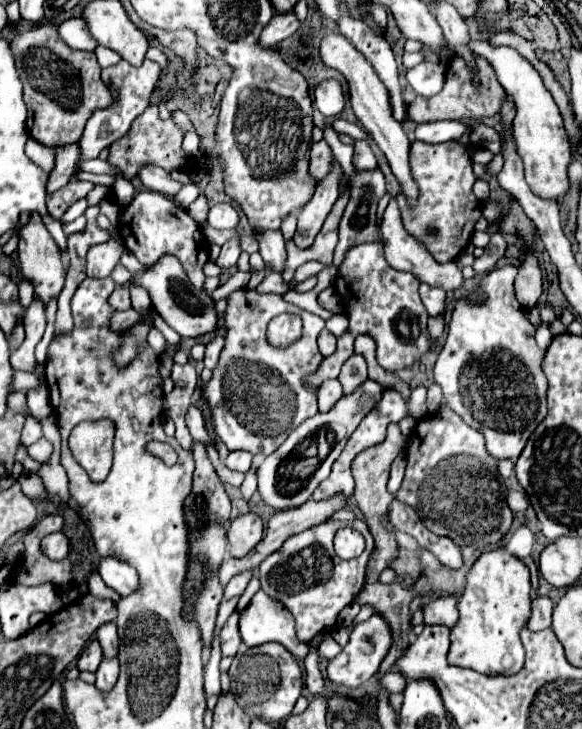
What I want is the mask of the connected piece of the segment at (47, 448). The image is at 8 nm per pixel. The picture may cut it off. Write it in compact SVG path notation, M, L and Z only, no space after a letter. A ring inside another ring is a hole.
M41 438L41 440L37 440L35 444L31 444L27 450L29 450L29 454L31 454L37 462L45 462L45 460L49 458L49 454L53 452L53 444L51 444L49 440Z

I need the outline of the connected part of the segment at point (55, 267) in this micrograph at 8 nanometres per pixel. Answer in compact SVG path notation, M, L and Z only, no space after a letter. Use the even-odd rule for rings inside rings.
M31 212L31 218L27 224L17 228L19 234L19 266L25 278L31 278L35 284L35 296L39 296L43 302L47 302L53 296L59 296L65 280L65 270L63 270L63 260L61 254L55 246L55 240L47 232L43 224L43 216L39 212Z

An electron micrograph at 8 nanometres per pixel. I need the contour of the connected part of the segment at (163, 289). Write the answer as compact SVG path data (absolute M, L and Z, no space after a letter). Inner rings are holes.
M169 254L163 256L159 262L153 266L147 266L143 272L133 274L129 286L116 287L109 297L109 305L117 311L125 311L131 308L130 288L131 286L141 286L149 292L153 308L161 314L161 318L177 330L183 338L195 338L203 336L207 332L213 332L217 328L217 312L215 312L215 302L205 290L197 290L191 286L187 272L183 270L183 264L177 258L171 258Z

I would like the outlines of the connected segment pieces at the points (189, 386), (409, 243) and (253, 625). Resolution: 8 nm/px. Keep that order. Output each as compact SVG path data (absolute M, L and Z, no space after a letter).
M191 362L187 364L173 364L173 382L175 382L175 388L171 394L165 396L165 414L169 418L173 418L175 426L177 426L177 432L175 432L175 438L177 442L185 448L185 450L191 450L191 434L185 426L185 412L195 396L195 388L199 386L199 374L195 370L195 366Z
M391 198L389 206L385 208L383 212L383 218L381 218L381 236L383 236L383 244L385 244L385 258L387 262L391 262L393 268L397 270L407 270L411 274L415 274L415 278L419 282L425 282L429 286L435 286L435 288L441 288L445 292L449 290L455 290L463 284L463 278L461 278L461 270L455 262L437 262L429 252L427 248L423 246L423 242L419 242L415 236L407 234L407 230L403 228L403 218L401 218L401 208L397 204L395 198Z
M259 590L251 598L247 610L241 612L239 632L249 648L265 642L279 642L295 658L305 658L309 652L309 646L295 638L295 620L291 618L291 612L285 610L281 602L269 598L263 590Z

